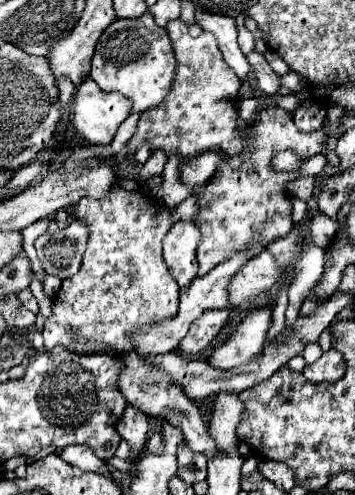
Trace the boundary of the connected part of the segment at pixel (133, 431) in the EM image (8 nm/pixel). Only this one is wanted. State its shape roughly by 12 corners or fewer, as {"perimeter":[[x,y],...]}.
{"perimeter":[[127,405],[119,435],[137,459],[147,443],[149,417]]}

